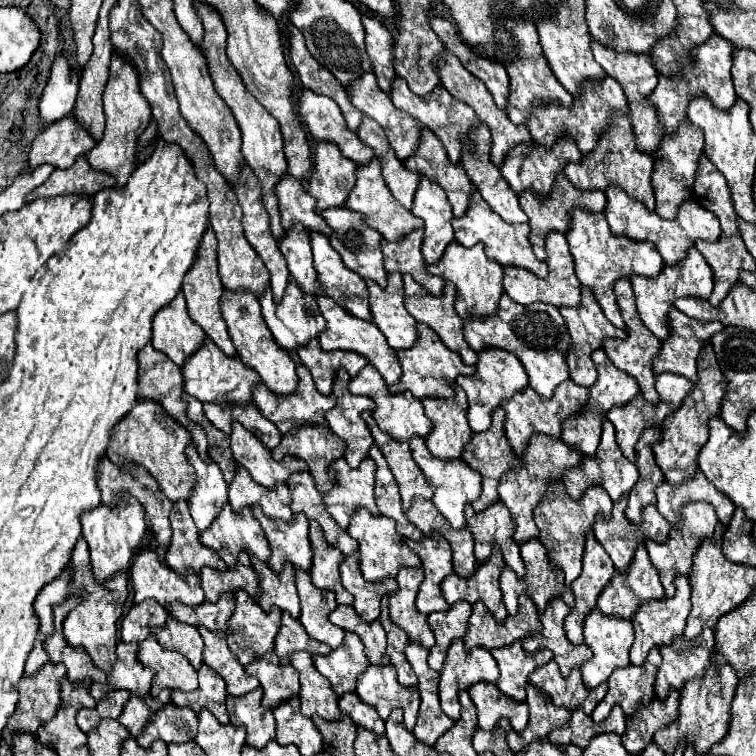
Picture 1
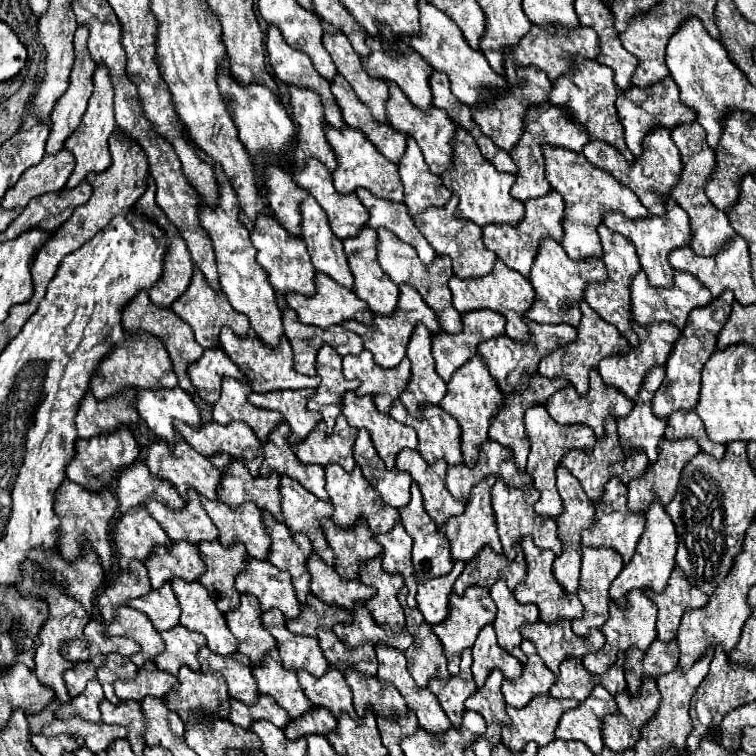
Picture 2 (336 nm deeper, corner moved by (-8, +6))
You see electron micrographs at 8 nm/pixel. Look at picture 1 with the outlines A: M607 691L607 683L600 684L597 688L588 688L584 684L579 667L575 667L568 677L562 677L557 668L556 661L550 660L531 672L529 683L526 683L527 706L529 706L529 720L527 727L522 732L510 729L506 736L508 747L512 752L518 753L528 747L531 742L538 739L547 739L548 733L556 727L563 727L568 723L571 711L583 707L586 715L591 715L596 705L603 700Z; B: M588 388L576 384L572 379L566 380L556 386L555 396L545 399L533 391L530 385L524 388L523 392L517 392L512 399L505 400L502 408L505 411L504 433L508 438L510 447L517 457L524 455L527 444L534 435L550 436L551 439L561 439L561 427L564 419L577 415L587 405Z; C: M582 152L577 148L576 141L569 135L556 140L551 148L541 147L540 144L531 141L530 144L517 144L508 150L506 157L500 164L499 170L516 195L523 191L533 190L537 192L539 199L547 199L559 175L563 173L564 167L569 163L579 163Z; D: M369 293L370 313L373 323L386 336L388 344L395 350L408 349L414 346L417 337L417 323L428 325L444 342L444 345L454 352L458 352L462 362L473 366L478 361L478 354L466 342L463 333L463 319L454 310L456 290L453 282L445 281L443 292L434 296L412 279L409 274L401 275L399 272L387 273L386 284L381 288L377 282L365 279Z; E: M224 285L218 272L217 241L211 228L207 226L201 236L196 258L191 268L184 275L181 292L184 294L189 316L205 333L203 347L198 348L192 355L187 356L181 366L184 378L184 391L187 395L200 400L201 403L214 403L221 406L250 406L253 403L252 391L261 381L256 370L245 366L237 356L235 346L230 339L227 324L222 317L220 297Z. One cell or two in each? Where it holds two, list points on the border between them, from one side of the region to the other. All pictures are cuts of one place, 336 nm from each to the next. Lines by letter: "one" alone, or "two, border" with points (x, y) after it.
A: two, border (529, 683), (538, 687), (557, 706), (565, 706), (570, 711)
B: one
C: one
D: two, border (402, 275), (403, 304), (417, 322)
E: two, border (205, 337), (209, 338), (225, 354), (236, 355)

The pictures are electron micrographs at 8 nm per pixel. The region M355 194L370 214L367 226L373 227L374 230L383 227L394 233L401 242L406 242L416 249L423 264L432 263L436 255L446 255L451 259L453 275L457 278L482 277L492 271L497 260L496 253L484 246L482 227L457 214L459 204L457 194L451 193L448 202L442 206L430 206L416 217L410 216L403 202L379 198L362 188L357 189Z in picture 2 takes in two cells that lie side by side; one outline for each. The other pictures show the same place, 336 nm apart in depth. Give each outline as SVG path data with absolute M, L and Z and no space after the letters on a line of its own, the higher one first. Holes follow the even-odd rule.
M362 188L357 189L355 194L370 214L367 226L373 227L374 230L381 227L386 228L401 242L413 246L423 264L432 263L432 260L436 258L436 252L424 235L416 229L413 216L410 216L403 202L392 202L392 200L379 198Z
M451 193L448 202L442 206L430 206L413 217L414 224L432 245L436 255L446 255L451 259L453 275L461 279L482 277L492 271L497 260L496 253L484 246L482 227L476 225L475 222L459 217L458 204L457 194Z

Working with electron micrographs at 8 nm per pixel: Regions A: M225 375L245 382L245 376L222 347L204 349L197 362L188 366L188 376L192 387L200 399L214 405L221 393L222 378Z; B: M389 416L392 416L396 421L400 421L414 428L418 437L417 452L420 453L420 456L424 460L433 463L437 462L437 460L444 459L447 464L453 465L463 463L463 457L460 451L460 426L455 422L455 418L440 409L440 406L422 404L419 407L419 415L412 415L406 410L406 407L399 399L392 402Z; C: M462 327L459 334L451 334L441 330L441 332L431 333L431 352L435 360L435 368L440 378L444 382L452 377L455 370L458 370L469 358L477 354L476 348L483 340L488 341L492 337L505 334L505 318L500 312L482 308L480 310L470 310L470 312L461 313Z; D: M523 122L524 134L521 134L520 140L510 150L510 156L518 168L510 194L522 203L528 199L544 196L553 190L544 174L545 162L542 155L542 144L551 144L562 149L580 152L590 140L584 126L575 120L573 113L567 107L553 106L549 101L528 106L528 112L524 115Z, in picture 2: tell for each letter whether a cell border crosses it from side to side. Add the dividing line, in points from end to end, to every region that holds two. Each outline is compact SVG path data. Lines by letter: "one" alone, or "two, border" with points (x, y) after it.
A: one
B: one
C: one
D: one

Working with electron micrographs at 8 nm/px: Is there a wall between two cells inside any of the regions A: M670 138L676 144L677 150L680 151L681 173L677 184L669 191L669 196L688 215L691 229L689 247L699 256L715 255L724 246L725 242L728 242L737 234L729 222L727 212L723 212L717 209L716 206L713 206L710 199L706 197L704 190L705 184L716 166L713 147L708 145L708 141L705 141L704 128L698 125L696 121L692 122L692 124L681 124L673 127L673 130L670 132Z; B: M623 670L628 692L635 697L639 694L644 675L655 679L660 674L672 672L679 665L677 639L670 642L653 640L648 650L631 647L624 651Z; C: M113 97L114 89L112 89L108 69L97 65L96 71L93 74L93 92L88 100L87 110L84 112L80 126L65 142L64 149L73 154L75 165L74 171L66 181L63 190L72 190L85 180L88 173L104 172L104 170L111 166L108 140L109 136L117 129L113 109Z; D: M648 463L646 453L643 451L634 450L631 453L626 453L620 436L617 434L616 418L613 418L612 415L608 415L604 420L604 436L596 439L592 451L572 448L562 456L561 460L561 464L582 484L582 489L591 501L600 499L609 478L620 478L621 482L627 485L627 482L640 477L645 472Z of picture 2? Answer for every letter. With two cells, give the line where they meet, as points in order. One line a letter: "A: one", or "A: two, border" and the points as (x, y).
A: one
B: one
C: one
D: one

